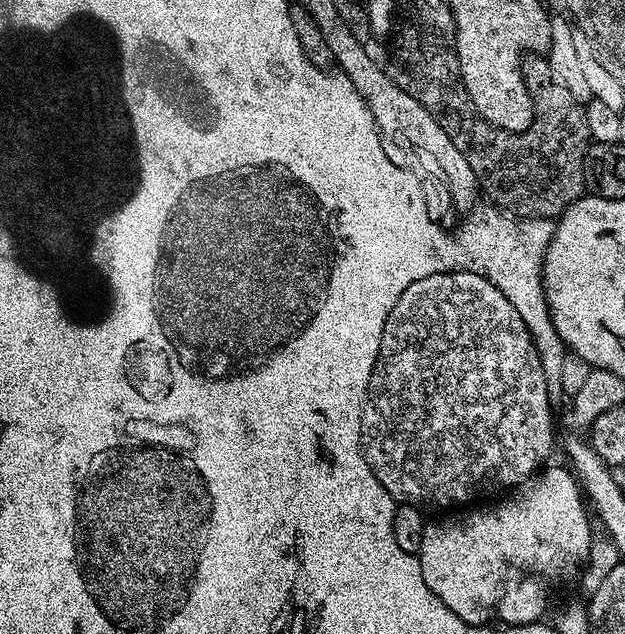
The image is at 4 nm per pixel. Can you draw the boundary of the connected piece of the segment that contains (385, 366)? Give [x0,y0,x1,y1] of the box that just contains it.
[364,273,554,511]

